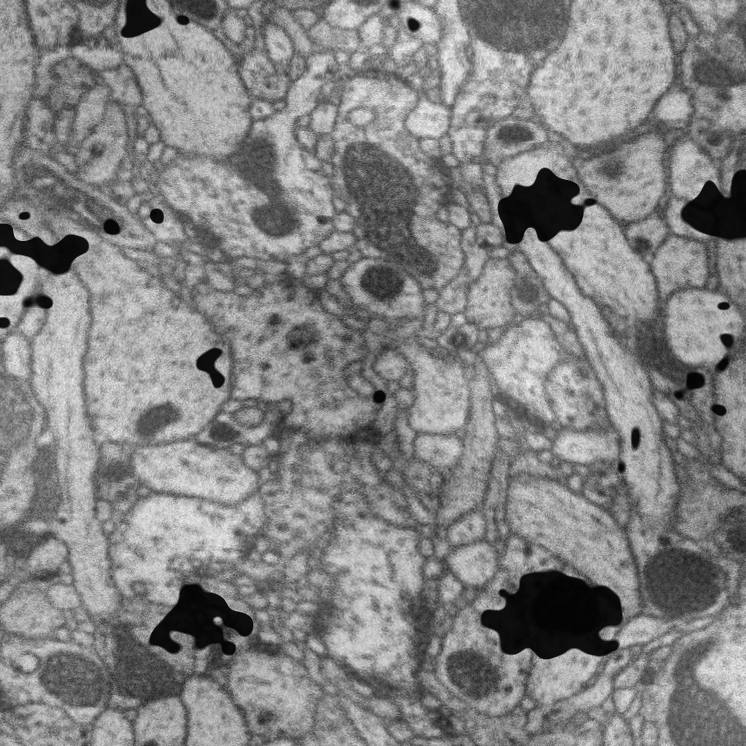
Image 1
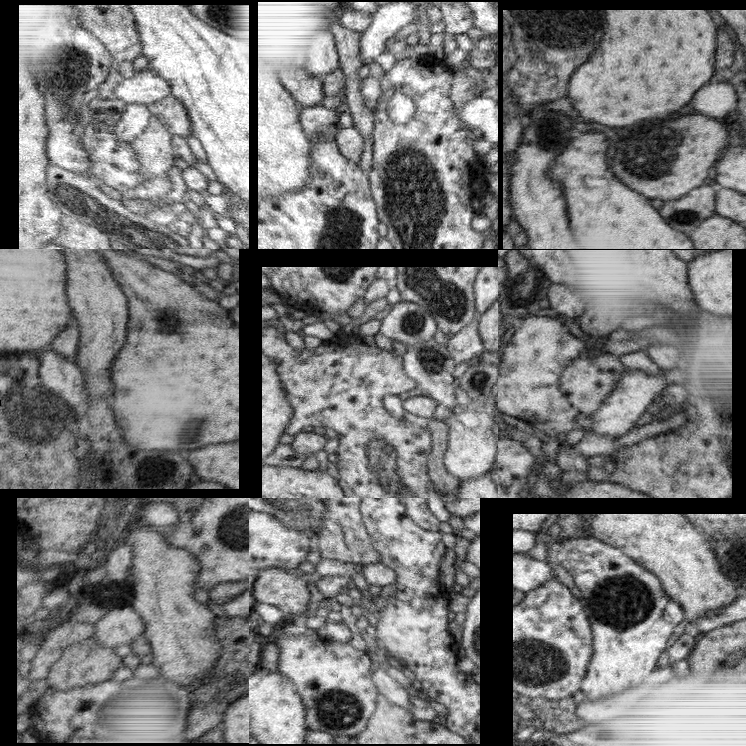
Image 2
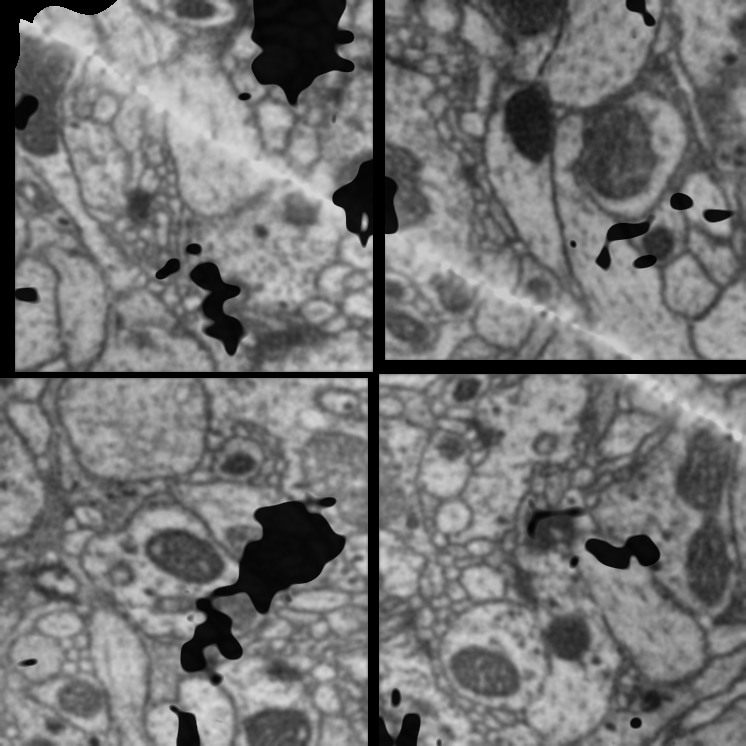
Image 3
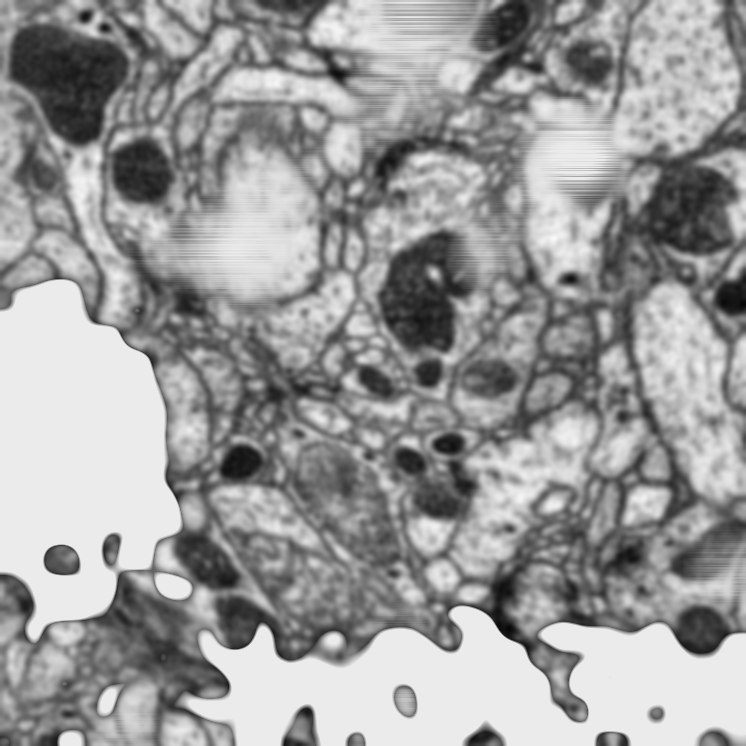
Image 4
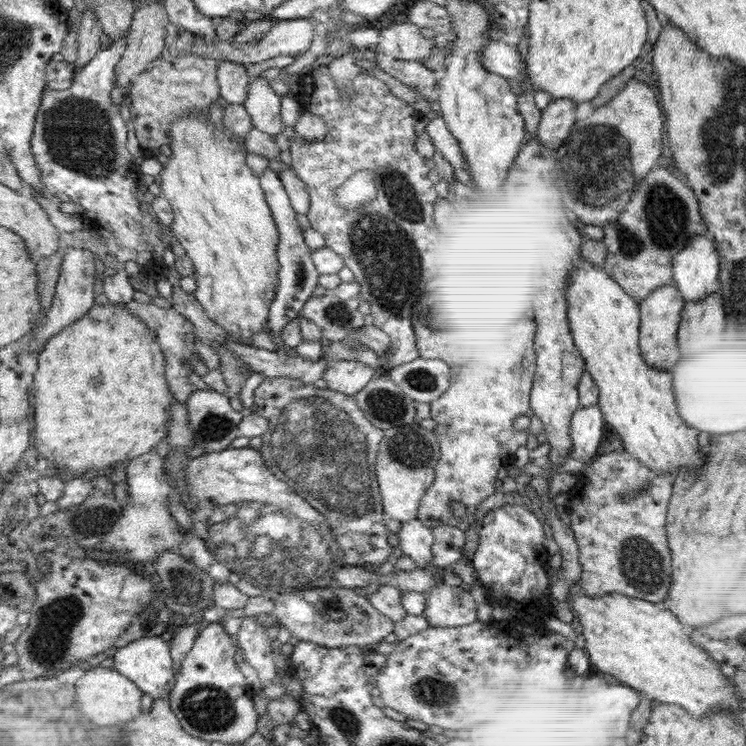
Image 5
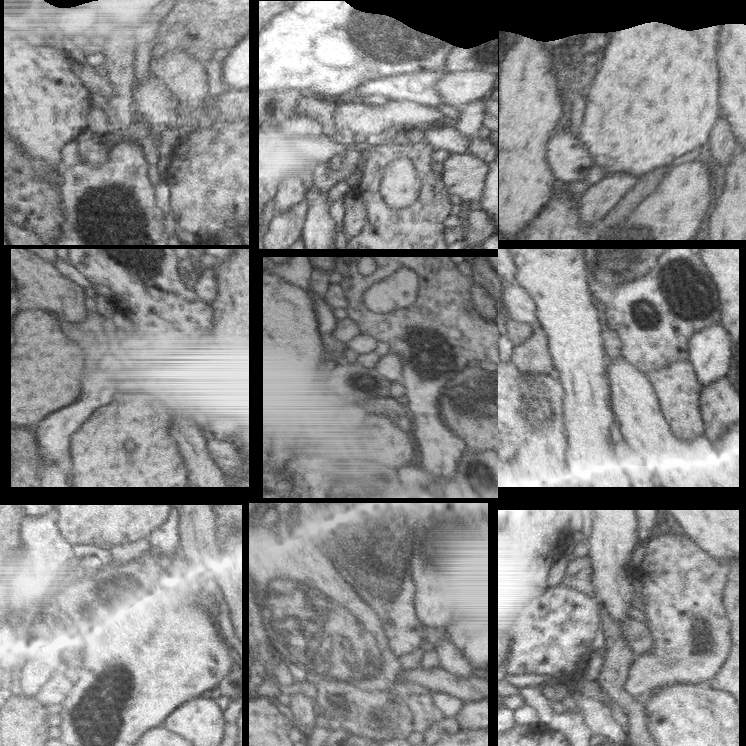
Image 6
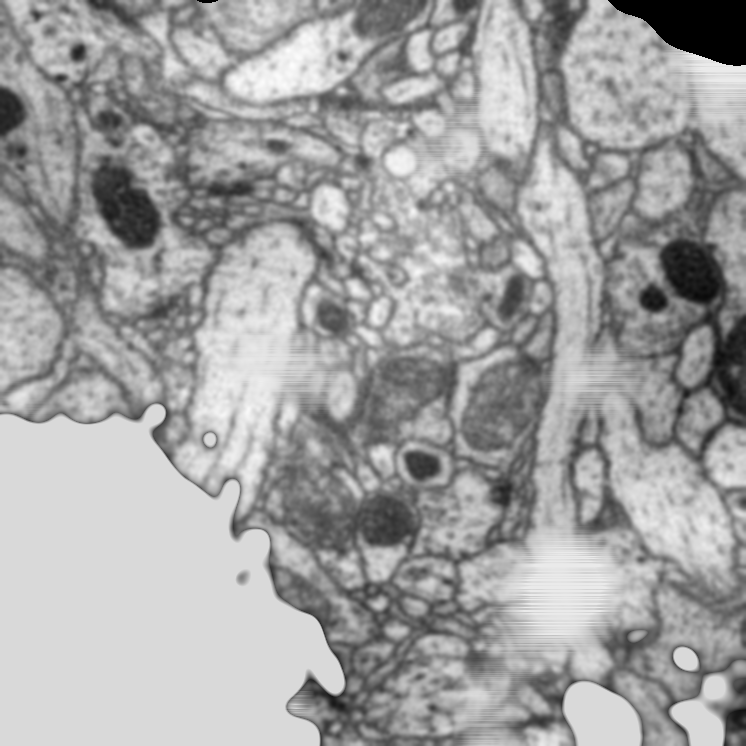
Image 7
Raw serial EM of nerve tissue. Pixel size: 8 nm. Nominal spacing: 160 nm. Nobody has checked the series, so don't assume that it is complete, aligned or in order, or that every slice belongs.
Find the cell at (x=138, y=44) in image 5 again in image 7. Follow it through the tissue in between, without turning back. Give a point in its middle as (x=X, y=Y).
(x=201, y=47)

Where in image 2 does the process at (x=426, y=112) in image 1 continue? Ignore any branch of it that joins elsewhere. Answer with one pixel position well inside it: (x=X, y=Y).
(x=488, y=115)

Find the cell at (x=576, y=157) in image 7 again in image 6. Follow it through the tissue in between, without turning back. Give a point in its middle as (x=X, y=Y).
(x=571, y=161)

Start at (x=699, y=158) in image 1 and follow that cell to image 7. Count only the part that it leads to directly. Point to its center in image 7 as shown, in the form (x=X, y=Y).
(x=697, y=361)

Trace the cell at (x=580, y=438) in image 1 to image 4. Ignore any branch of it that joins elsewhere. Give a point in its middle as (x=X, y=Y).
(x=646, y=503)

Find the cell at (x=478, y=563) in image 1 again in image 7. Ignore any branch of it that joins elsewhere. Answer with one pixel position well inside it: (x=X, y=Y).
(x=435, y=644)

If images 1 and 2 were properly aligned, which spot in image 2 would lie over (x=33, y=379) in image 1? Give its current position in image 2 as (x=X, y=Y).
(x=71, y=384)

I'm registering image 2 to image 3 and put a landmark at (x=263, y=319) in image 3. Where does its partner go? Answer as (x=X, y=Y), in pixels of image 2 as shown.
(x=320, y=337)

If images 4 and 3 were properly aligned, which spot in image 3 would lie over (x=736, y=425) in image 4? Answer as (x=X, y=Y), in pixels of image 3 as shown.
(x=686, y=336)

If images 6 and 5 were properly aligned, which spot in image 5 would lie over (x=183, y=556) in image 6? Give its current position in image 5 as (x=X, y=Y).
(x=157, y=481)

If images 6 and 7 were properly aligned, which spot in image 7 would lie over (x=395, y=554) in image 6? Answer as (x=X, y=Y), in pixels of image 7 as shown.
(x=344, y=523)

